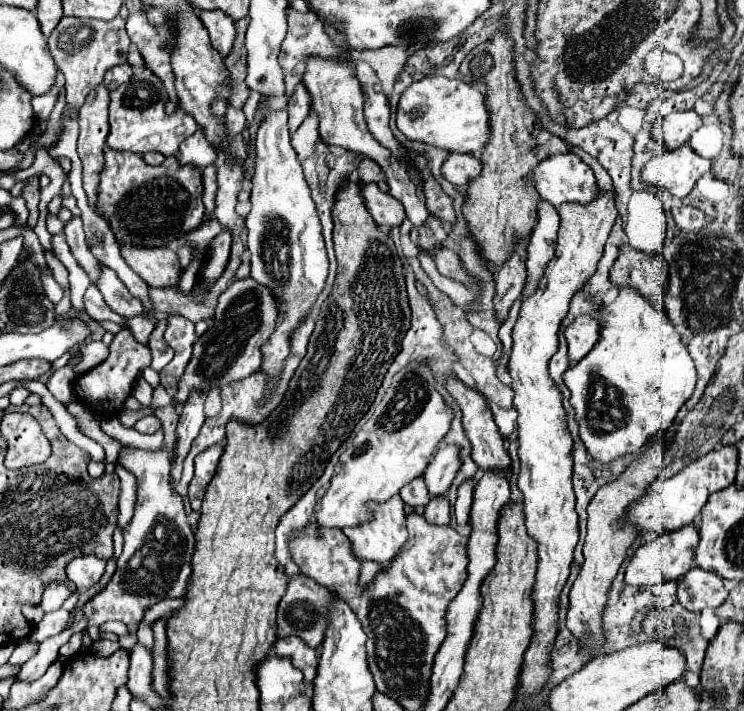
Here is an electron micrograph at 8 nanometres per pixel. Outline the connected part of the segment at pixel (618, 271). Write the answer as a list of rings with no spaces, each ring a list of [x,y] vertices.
[[[623,245],[621,255],[611,267],[611,283],[617,289],[627,285],[651,301],[651,305],[663,307],[669,291],[669,265],[663,257],[647,257],[645,253]]]

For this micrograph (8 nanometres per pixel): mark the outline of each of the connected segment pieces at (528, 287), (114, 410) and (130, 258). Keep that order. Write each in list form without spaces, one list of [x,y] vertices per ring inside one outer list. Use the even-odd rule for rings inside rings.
[[[537,203],[537,225],[531,231],[529,245],[527,245],[527,281],[523,289],[523,297],[529,297],[529,293],[535,293],[537,281],[543,275],[545,263],[553,257],[557,233],[559,233],[559,213],[557,209],[547,203]]]
[[[121,329],[109,345],[109,353],[111,355],[101,365],[75,379],[75,393],[77,399],[91,409],[91,413],[107,413],[109,417],[115,417],[123,409],[125,399],[131,395],[137,373],[151,363],[151,351],[149,347],[137,343],[129,329]]]
[[[119,243],[121,257],[125,263],[147,283],[153,287],[175,287],[181,275],[181,267],[171,245],[161,247],[137,247]]]

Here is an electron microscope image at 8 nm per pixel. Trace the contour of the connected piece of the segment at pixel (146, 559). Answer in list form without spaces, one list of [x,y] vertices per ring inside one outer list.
[[[123,447],[119,461],[137,479],[135,513],[123,531],[125,545],[111,581],[105,585],[105,589],[93,595],[81,607],[81,611],[87,619],[85,631],[91,625],[101,627],[107,621],[121,621],[127,625],[129,636],[119,637],[119,644],[121,648],[129,650],[137,643],[135,633],[138,623],[151,605],[155,605],[161,597],[183,597],[187,593],[193,571],[191,557],[195,549],[195,537],[185,515],[183,499],[171,483],[169,453],[165,449],[149,453]]]

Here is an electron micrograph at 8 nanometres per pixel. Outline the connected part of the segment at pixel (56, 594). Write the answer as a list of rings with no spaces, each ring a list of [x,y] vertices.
[[[51,583],[45,593],[43,593],[43,601],[41,601],[41,609],[45,613],[51,613],[55,609],[59,609],[63,605],[63,601],[71,595],[71,591],[65,587],[65,585],[59,585],[59,583]]]

